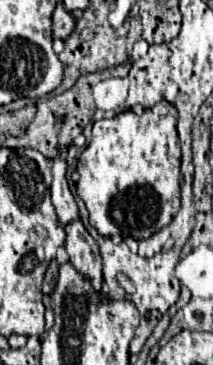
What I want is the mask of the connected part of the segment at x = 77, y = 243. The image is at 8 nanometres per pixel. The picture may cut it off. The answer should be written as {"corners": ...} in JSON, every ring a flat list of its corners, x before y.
{"corners":[[72,222,64,228,66,232,66,252,70,264,94,286,94,292,102,294,102,260,94,238,86,232,82,222]]}

